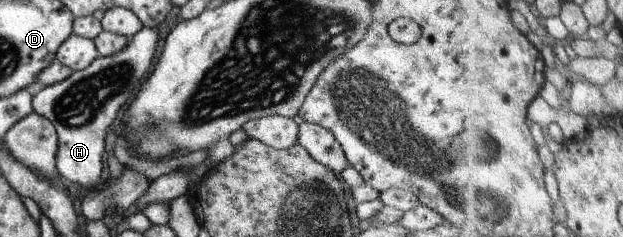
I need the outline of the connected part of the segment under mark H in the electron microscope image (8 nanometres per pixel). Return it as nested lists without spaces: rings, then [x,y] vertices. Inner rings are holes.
[[[142,27],[118,53],[98,56],[89,66],[72,71],[66,79],[44,86],[31,97],[32,112],[46,118],[57,133],[55,166],[65,180],[85,190],[99,187],[105,130],[125,102],[129,102],[129,96],[138,89],[147,68],[152,65],[157,33],[156,27]]]

